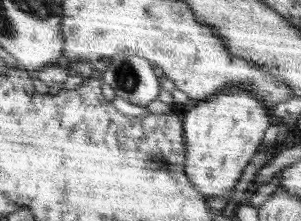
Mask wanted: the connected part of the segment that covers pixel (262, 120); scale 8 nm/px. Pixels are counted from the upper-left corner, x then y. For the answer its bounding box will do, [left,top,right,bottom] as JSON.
[184,90,272,196]

